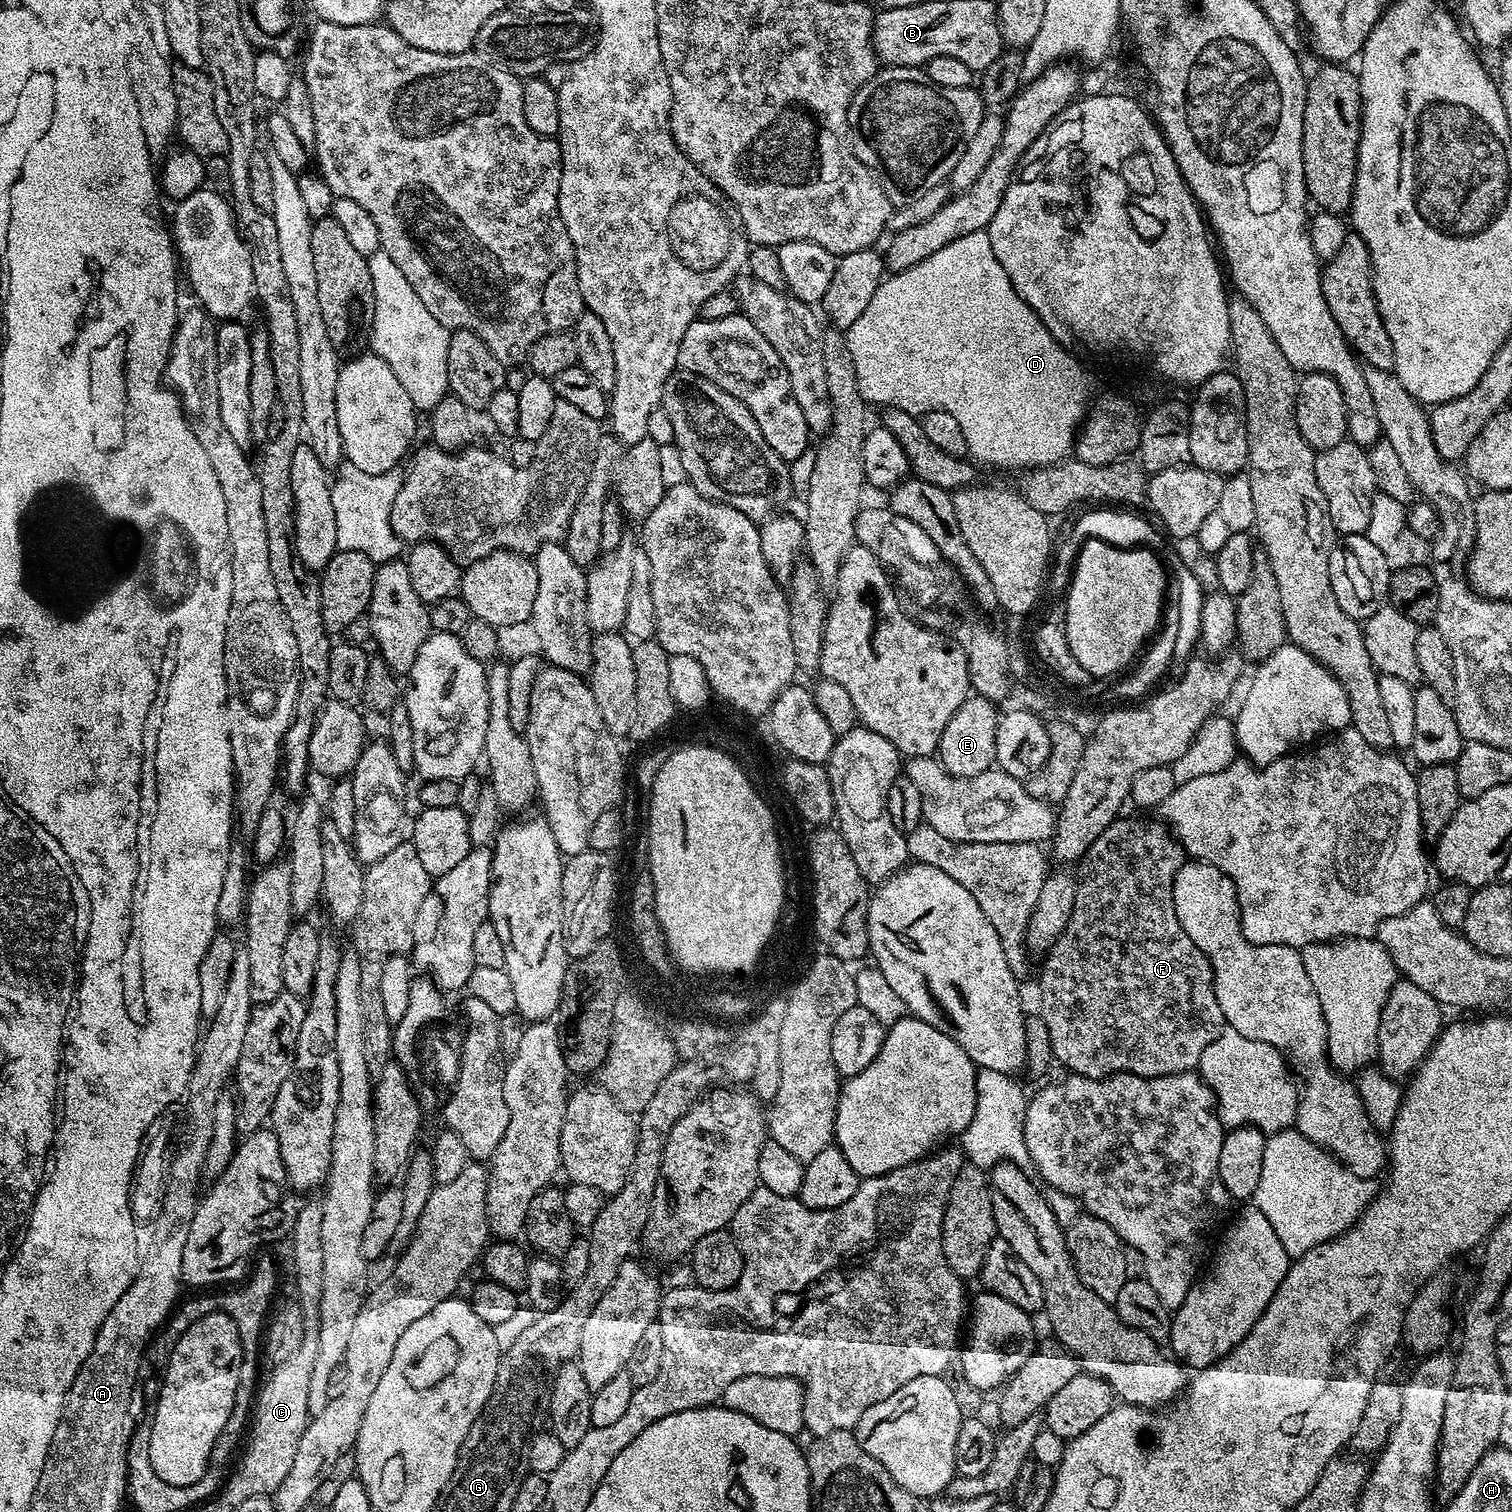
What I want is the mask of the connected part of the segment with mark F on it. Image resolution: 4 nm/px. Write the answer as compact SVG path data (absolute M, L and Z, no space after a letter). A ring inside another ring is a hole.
M1117 818L1113 824L1106 826L1102 834L1089 846L1080 857L1075 869L1076 893L1074 894L1074 910L1070 910L1070 922L1066 922L1066 930L1057 938L1056 945L1043 957L1044 969L1040 972L1040 1008L1038 1015L1046 1022L1046 1030L1050 1033L1052 1058L1057 1065L1065 1064L1069 1073L1077 1076L1088 1076L1097 1080L1103 1076L1112 1076L1116 1072L1125 1072L1135 1076L1165 1076L1178 1072L1191 1072L1202 1058L1202 1050L1210 1046L1220 1037L1226 1025L1222 1006L1218 1006L1218 998L1214 990L1212 967L1207 958L1190 942L1190 934L1182 930L1178 922L1178 914L1174 914L1174 898L1172 887L1181 864L1185 863L1186 853L1180 847L1175 836L1167 827L1159 828L1156 824L1147 824L1144 820L1124 820Z

